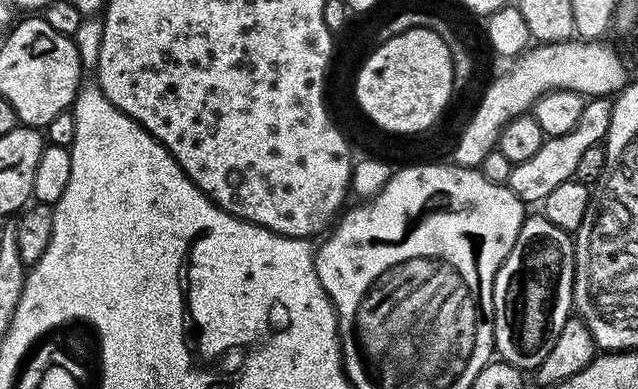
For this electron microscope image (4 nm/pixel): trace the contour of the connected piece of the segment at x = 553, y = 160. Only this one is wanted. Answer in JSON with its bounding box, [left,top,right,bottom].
[506,96,613,204]

